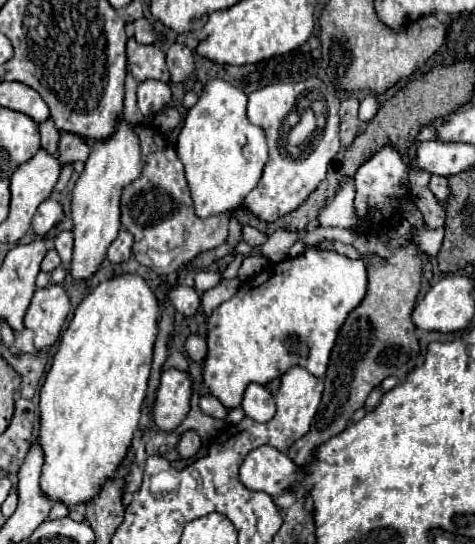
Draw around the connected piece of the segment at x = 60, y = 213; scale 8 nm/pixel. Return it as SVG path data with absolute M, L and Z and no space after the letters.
M48 198L38 206L32 226L38 236L46 236L46 234L50 234L50 230L58 228L62 224L62 220L64 220L64 210L62 210L60 202L54 198Z

